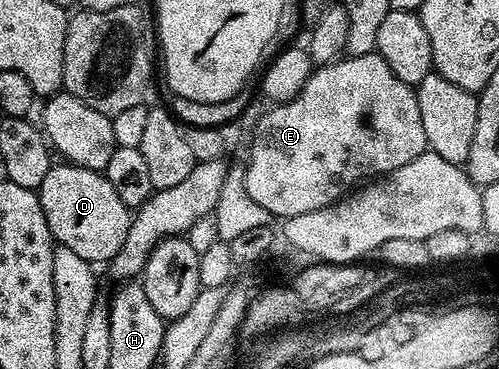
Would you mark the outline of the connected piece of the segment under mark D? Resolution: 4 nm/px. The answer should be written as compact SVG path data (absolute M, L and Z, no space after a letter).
M69 162L55 163L36 189L36 204L44 210L48 230L55 241L86 261L109 262L128 238L131 209L120 202L116 190L112 190L112 182L93 168L81 168Z

